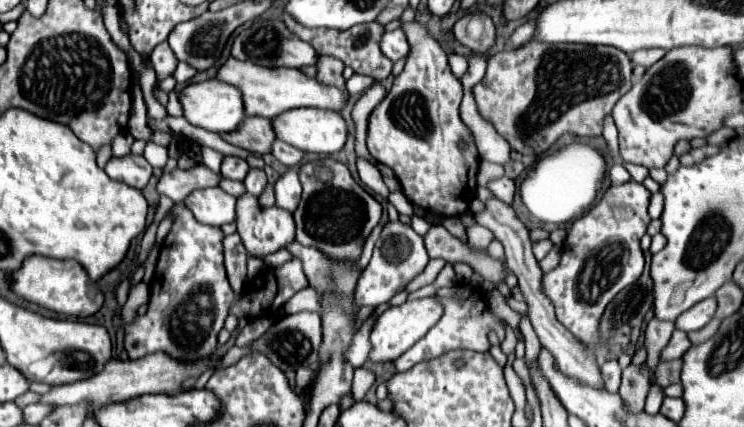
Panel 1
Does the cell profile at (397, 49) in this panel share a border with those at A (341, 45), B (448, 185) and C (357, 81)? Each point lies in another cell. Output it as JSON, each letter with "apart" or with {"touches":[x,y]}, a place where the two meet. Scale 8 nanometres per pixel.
{"A":{"touches":[382,51]},"B":{"touches":[407,39]},"C":"apart"}

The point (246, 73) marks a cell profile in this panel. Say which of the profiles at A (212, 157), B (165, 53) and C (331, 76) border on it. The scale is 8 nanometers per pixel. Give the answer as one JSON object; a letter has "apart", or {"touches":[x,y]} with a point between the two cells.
{"A":"apart","B":"apart","C":{"touches":[330,85]}}

